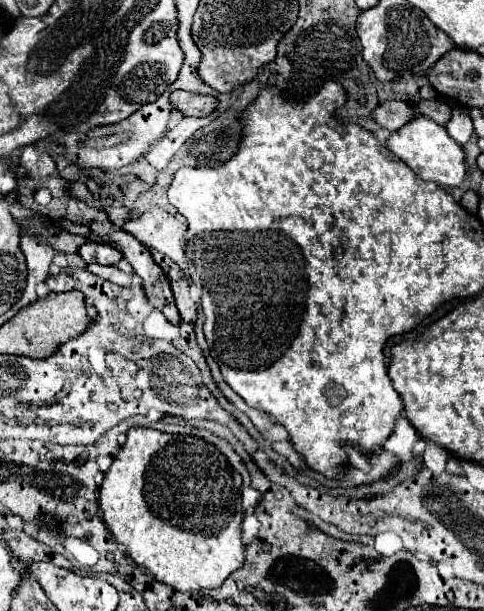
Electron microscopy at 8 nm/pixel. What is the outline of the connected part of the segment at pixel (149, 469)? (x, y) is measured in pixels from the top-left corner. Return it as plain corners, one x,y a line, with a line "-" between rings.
133,427
127,431
127,441
121,451
115,455
111,469
105,473
103,485
99,489
99,507
103,511
103,521
107,529
115,535
115,541
127,547
129,557
145,567
157,581
173,587
175,591
199,591
199,589
215,589
221,587
223,581
237,571
245,561
245,545
241,543
241,521
243,521
243,507
241,507
241,477
231,469
225,455
221,455
211,443
197,439
197,437
183,437
183,435
167,435
147,427

